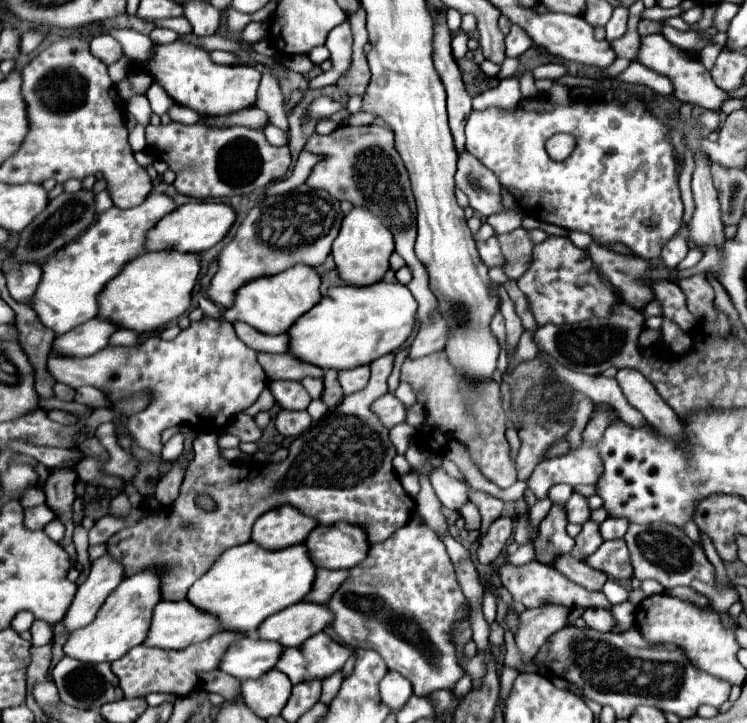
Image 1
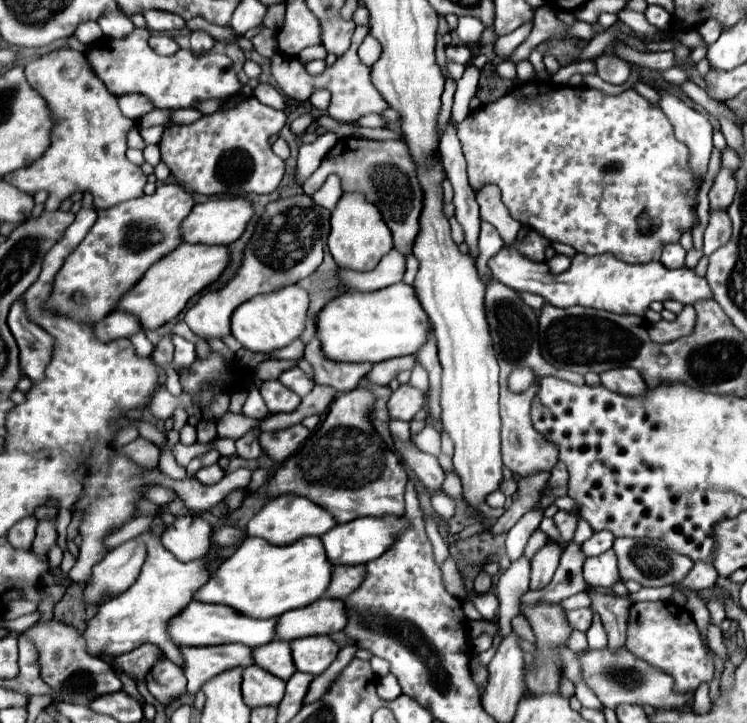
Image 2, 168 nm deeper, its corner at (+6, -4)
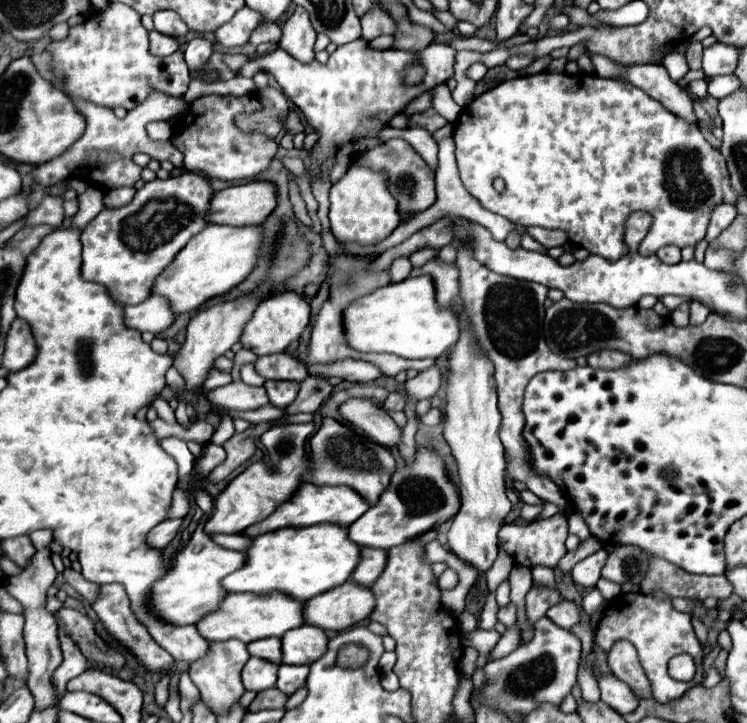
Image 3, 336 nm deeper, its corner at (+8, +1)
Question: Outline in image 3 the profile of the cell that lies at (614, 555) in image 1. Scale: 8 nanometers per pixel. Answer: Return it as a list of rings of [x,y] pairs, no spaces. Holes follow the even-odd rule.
[[[602,548],[598,550],[596,554],[590,554],[588,558],[584,558],[580,564],[576,564],[572,568],[572,578],[578,586],[586,586],[586,588],[594,588],[598,578],[600,578],[600,572],[604,568],[604,562],[608,558],[608,552]]]

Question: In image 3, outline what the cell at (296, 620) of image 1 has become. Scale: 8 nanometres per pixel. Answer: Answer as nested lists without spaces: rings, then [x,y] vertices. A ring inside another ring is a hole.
[[[348,580],[342,586],[336,586],[304,602],[304,624],[312,624],[322,630],[342,632],[366,620],[372,608],[372,592]]]

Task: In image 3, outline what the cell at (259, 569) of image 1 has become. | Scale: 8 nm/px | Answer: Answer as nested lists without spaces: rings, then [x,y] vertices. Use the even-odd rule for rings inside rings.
[[[314,524],[308,528],[282,528],[260,534],[252,538],[244,556],[244,566],[222,580],[222,588],[226,592],[252,592],[258,596],[280,592],[306,602],[350,578],[360,560],[360,546],[348,540],[346,526]]]

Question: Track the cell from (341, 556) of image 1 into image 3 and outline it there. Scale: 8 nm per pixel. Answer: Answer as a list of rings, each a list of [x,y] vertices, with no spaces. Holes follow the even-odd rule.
[[[398,448],[390,450],[398,460],[398,470],[392,476],[388,490],[384,490],[376,506],[370,506],[356,522],[348,526],[348,538],[360,548],[388,550],[392,546],[400,546],[416,536],[422,536],[430,528],[444,524],[460,508],[458,492],[446,478],[442,458],[432,448],[418,450],[412,466],[404,466]]]

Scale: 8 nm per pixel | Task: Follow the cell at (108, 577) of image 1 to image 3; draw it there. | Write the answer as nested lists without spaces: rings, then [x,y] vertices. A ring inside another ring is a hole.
[[[164,520],[164,522],[160,522],[158,526],[154,526],[154,528],[148,532],[146,544],[148,544],[150,548],[154,548],[154,550],[166,548],[166,546],[172,542],[172,538],[178,534],[180,524],[182,524],[182,520]]]

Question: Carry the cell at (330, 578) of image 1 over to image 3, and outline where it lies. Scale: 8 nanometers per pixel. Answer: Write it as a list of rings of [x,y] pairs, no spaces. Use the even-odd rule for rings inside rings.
[[[362,548],[360,550],[360,566],[352,572],[352,580],[360,586],[372,586],[372,582],[380,576],[380,572],[386,566],[386,550],[372,550],[372,548]]]

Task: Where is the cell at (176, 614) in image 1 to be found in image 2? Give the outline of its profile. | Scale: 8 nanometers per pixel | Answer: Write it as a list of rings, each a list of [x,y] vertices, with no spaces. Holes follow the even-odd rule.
[[[192,601],[180,615],[170,621],[168,633],[172,635],[176,645],[222,645],[222,643],[242,643],[246,647],[260,647],[276,639],[276,619],[250,619],[240,615],[232,607],[220,603],[200,603]]]

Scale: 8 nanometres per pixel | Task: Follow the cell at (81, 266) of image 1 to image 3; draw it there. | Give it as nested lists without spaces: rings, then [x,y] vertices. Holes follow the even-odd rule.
[[[184,172],[180,176],[170,176],[166,180],[152,180],[146,182],[132,198],[130,204],[120,208],[104,208],[94,220],[88,222],[88,226],[82,230],[82,278],[88,282],[96,282],[106,286],[112,300],[128,306],[128,304],[140,304],[150,296],[150,288],[154,278],[174,260],[174,256],[188,244],[188,240],[198,234],[200,228],[206,226],[204,212],[208,208],[208,202],[212,198],[212,190],[208,186],[208,180],[200,174]]]

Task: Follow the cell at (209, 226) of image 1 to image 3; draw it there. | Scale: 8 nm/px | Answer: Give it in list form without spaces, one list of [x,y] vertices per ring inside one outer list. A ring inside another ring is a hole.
[[[248,182],[216,192],[204,218],[208,224],[220,226],[256,226],[274,208],[276,188],[270,182]]]

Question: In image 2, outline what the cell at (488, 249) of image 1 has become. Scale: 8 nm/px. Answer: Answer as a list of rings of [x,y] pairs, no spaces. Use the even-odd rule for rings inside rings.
[[[502,247],[498,255],[494,255],[488,261],[488,267],[492,271],[492,277],[500,283],[516,289],[516,291],[528,291],[542,295],[548,303],[556,307],[592,307],[592,309],[606,309],[610,313],[618,315],[644,315],[648,305],[652,301],[680,301],[684,305],[694,305],[696,301],[712,299],[710,285],[706,283],[706,277],[698,277],[694,269],[680,267],[680,269],[666,269],[660,261],[650,263],[622,263],[610,253],[604,255],[582,255],[576,253],[572,265],[568,271],[554,275],[550,273],[546,263],[536,263],[528,257],[524,257],[514,247]]]

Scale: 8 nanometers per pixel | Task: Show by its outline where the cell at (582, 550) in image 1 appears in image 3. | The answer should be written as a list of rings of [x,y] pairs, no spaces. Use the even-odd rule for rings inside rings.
[[[510,602],[508,606],[498,610],[498,620],[504,622],[504,626],[512,626],[516,622],[516,612],[518,612],[516,606],[512,606],[512,602]]]

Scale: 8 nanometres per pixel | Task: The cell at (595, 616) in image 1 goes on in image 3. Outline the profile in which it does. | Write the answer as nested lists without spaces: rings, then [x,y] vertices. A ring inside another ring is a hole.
[[[562,600],[562,602],[554,604],[554,606],[546,612],[546,616],[548,616],[554,624],[558,624],[558,626],[562,626],[562,628],[574,628],[574,626],[580,622],[580,618],[582,618],[582,610],[580,610],[580,606],[576,606],[574,602]]]

